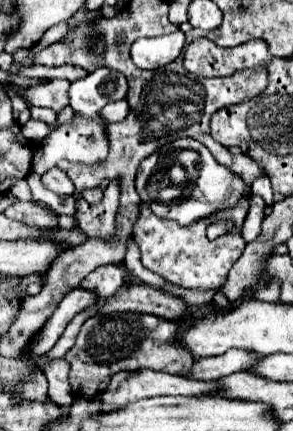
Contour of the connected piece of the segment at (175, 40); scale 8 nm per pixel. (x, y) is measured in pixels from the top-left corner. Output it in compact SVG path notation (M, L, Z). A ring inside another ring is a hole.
M181 31L155 39L139 39L131 47L131 57L143 69L159 69L175 61L183 45L185 45L185 35Z

